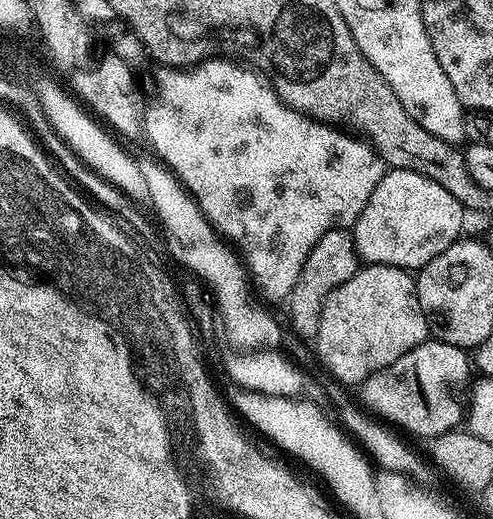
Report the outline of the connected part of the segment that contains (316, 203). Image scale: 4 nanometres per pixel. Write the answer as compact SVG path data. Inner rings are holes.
M216 56L213 58L206 59L196 65L188 66L186 68L159 68L156 69L155 74L155 103L153 101L146 107L146 114L143 122L143 134L145 138L151 141L151 146L160 154L158 157L162 159L164 163L169 167L172 174L183 183L188 194L194 198L195 202L199 207L203 209L204 216L207 217L207 221L211 223L212 227L216 231L220 230L224 234L222 237L226 239L228 243L241 255L242 261L247 267L247 273L254 285L257 287L258 293L262 295L268 303L279 302L279 304L286 303L287 297L293 292L293 284L297 284L297 276L301 276L301 268L305 268L305 260L309 256L309 252L313 252L313 248L317 244L317 240L321 240L321 236L325 236L325 232L334 230L336 228L351 228L354 227L355 222L361 216L361 212L365 208L365 204L369 204L369 196L373 196L373 188L377 188L377 184L383 179L385 173L385 163L382 156L379 155L378 150L366 141L358 142L355 138L350 138L347 134L342 134L339 130L334 130L334 125L328 124L323 120L312 120L307 117L306 114L295 110L292 106L288 106L282 98L279 97L275 92L275 87L271 85L270 81L265 80L262 73L256 72L250 65L244 64L239 60L232 60L227 56Z

